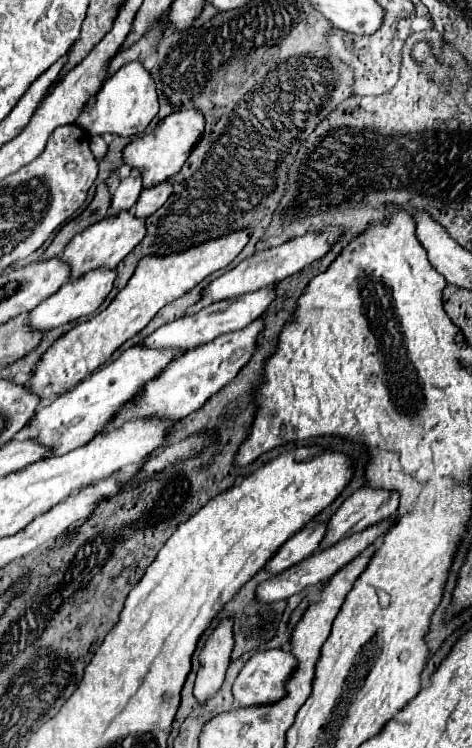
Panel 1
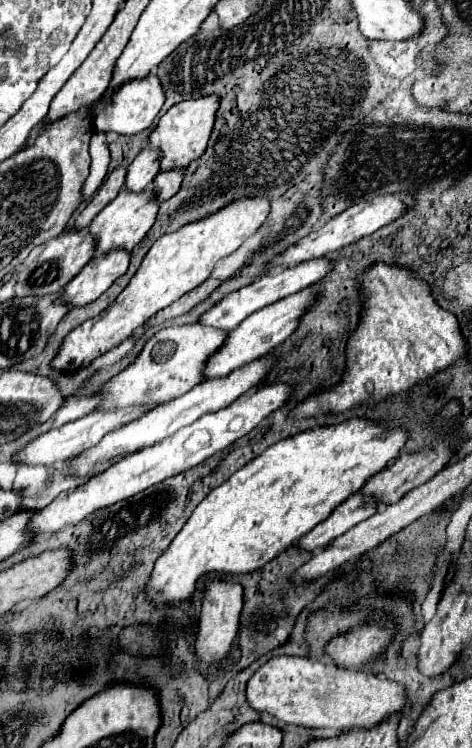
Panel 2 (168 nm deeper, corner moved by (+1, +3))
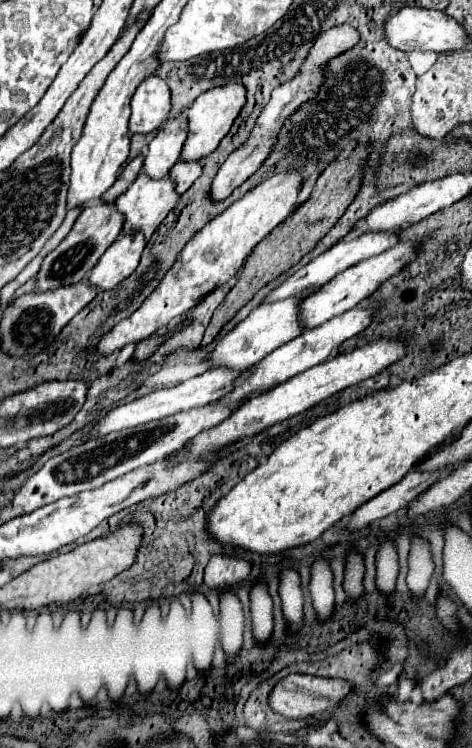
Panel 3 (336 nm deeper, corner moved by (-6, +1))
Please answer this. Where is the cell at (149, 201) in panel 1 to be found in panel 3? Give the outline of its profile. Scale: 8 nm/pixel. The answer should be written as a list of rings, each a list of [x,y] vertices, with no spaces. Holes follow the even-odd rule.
[[[179,161],[179,163],[171,169],[169,175],[171,175],[171,179],[175,181],[175,185],[177,185],[177,189],[179,189],[179,195],[185,193],[185,191],[193,185],[195,179],[199,179],[201,169],[203,169],[201,161]]]

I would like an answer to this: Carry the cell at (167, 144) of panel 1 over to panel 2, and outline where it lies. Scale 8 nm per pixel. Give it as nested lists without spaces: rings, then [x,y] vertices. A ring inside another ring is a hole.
[[[198,97],[198,99],[188,99],[182,101],[166,111],[166,115],[158,121],[156,129],[148,137],[148,147],[156,149],[162,153],[160,159],[160,171],[170,171],[170,169],[186,169],[190,161],[198,159],[208,143],[210,131],[214,127],[214,115],[216,115],[216,97]]]

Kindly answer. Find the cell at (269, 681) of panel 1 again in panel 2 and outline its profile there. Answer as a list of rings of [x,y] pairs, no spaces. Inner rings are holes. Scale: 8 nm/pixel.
[[[278,655],[264,663],[246,683],[246,699],[252,709],[264,711],[286,725],[330,727],[346,731],[352,727],[374,727],[388,715],[406,707],[400,683],[368,673],[356,673],[306,657]]]

